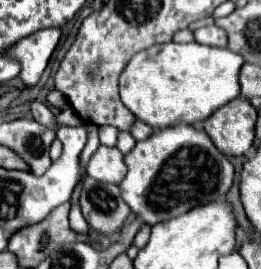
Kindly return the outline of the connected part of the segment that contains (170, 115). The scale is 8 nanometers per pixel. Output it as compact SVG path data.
M199 42L157 44L129 60L119 76L119 94L135 118L153 128L167 128L179 122L195 124L241 94L239 70L243 62L241 54L229 48L213 48Z

